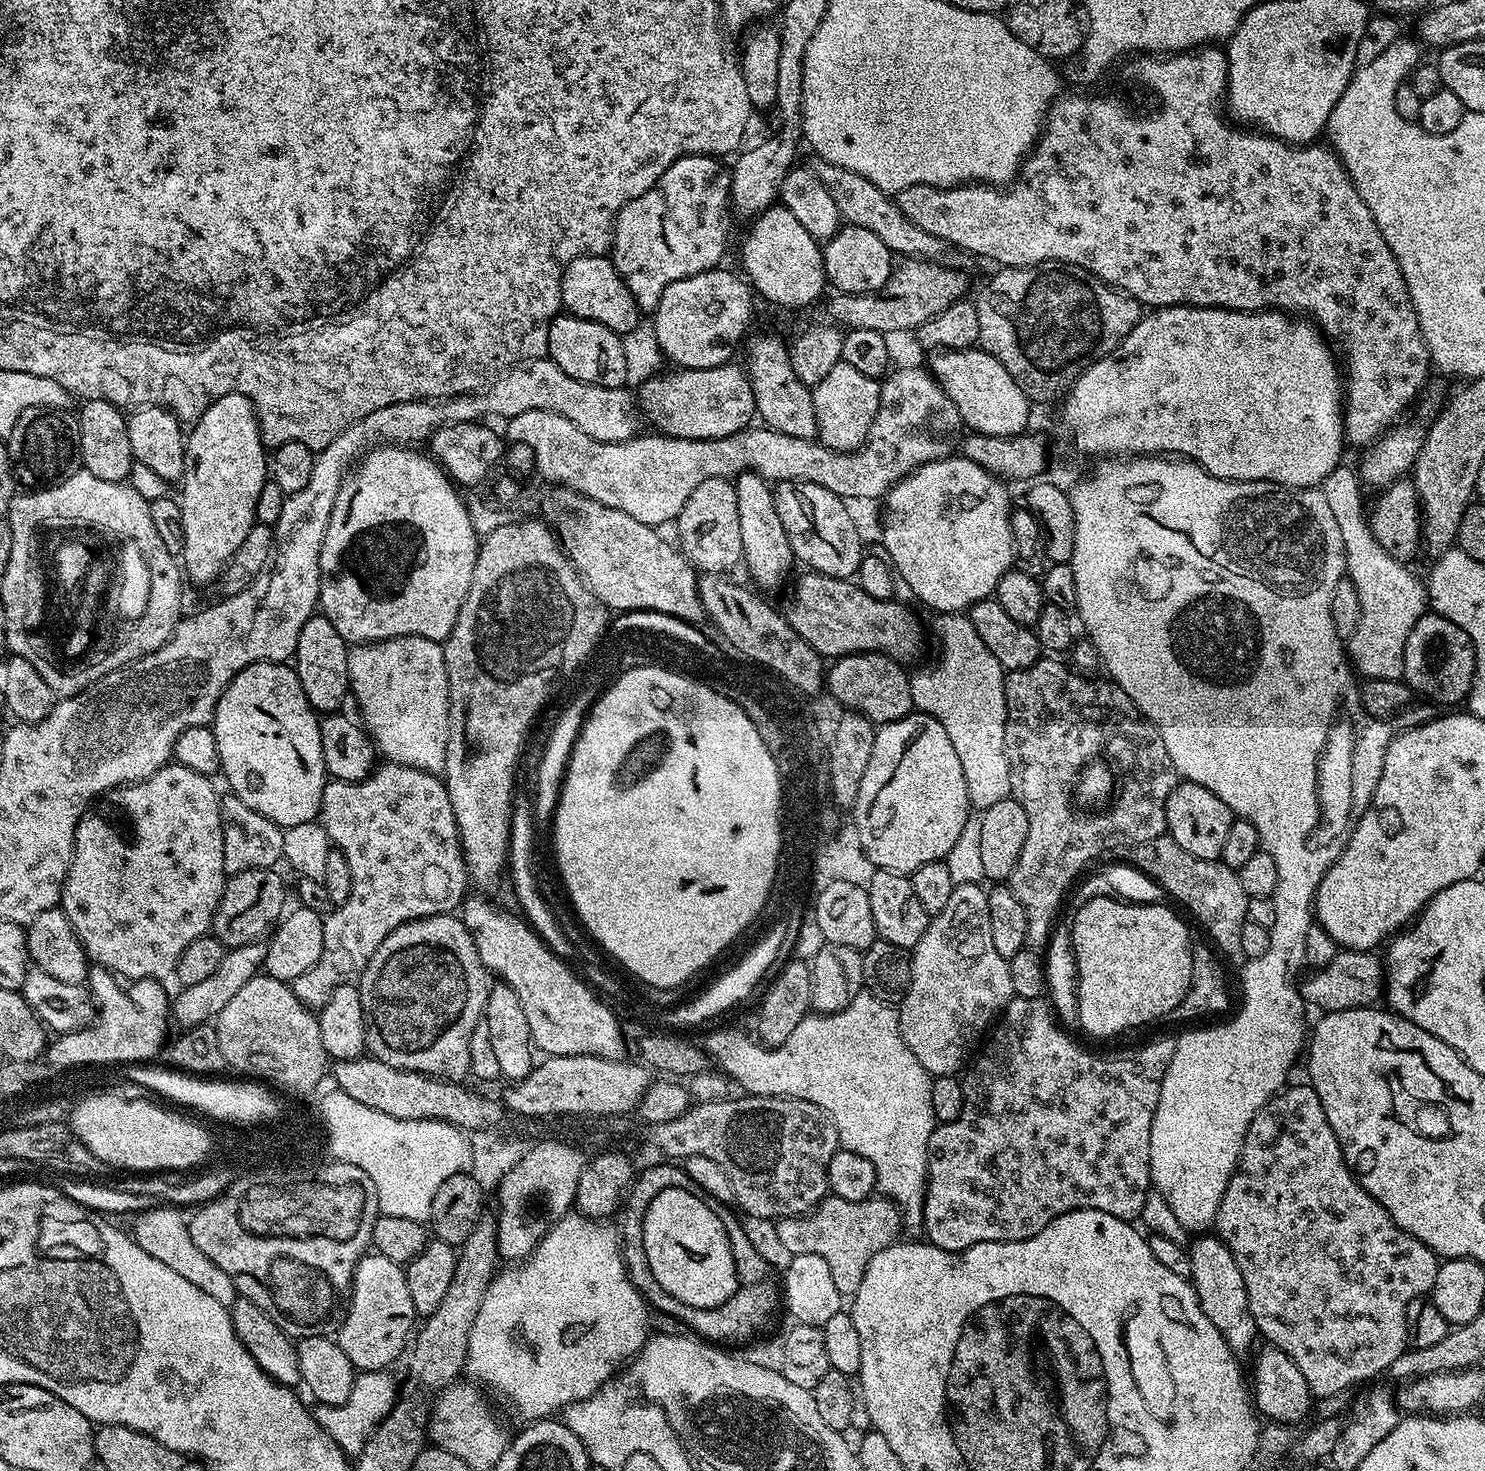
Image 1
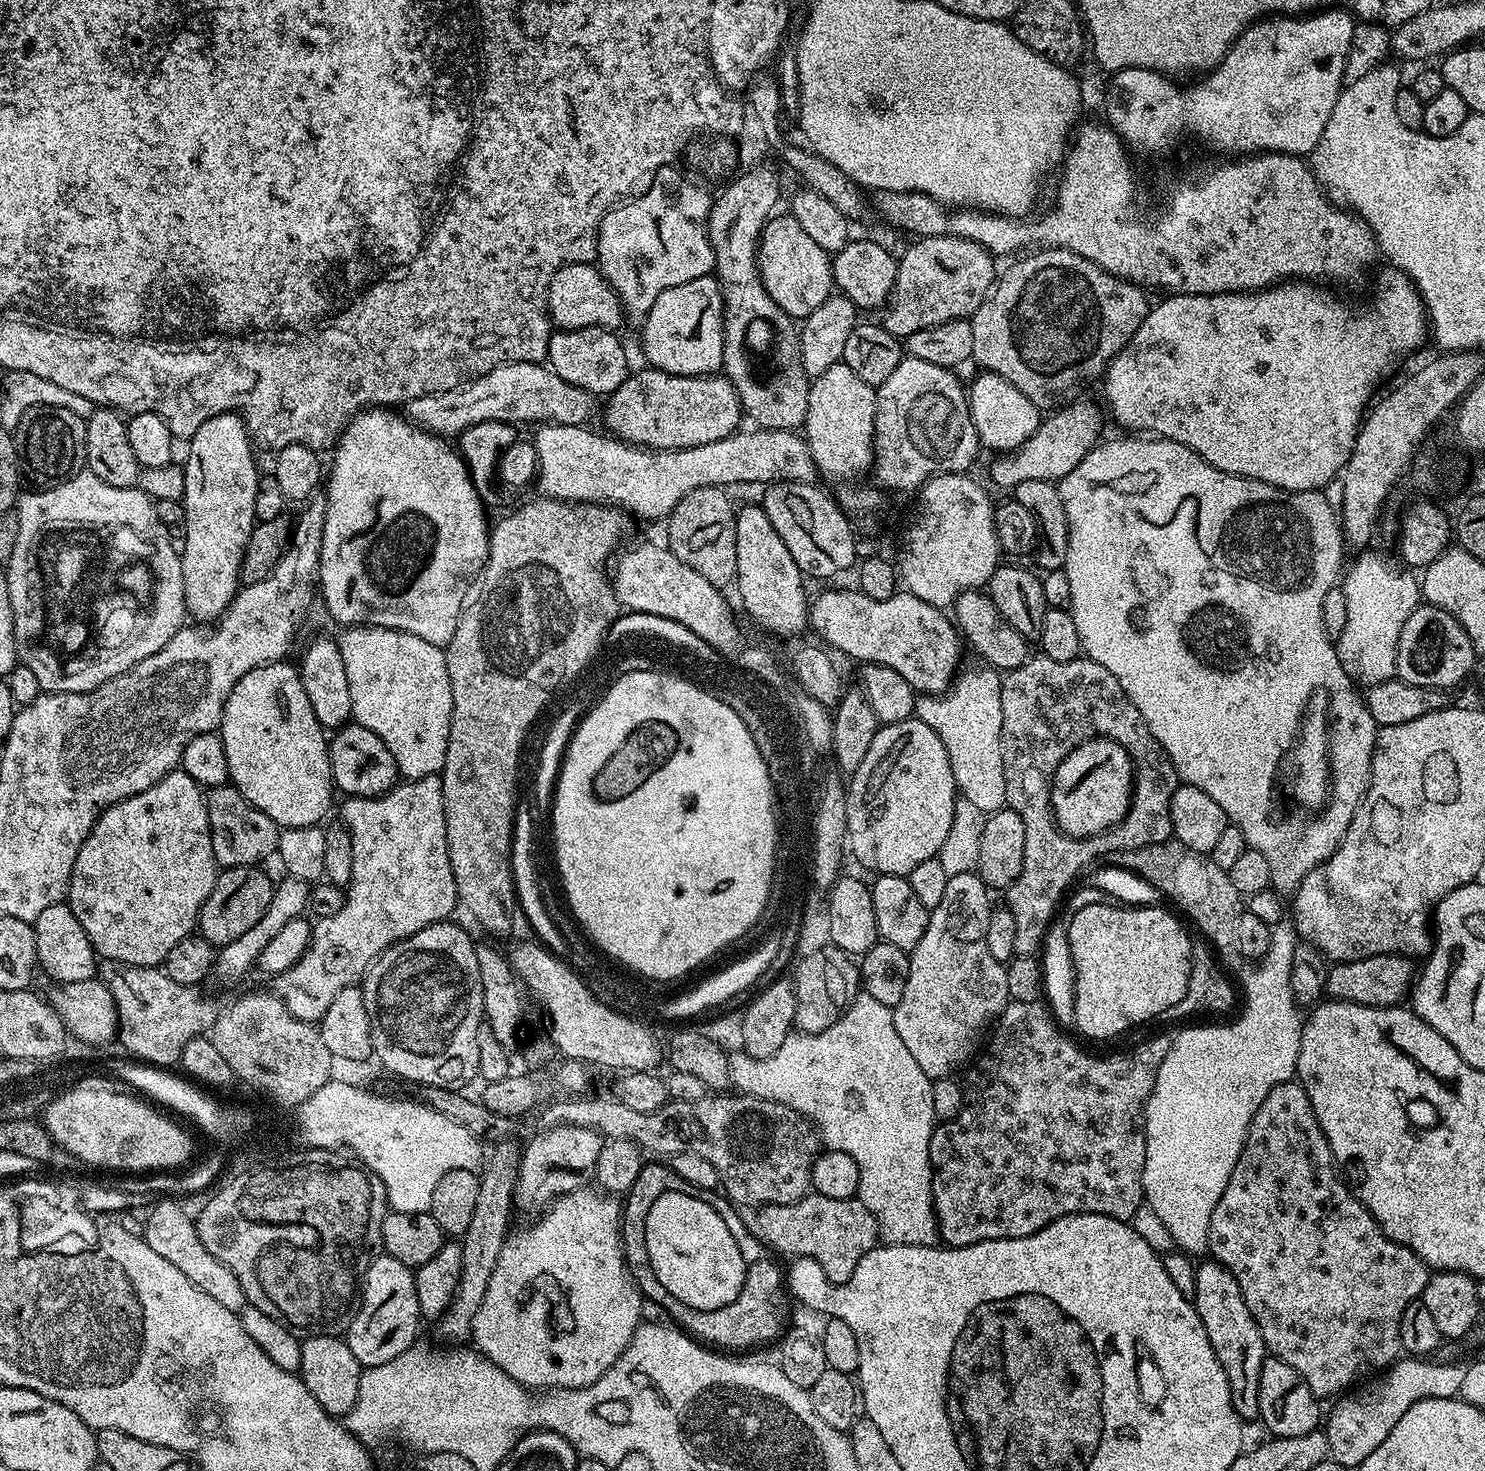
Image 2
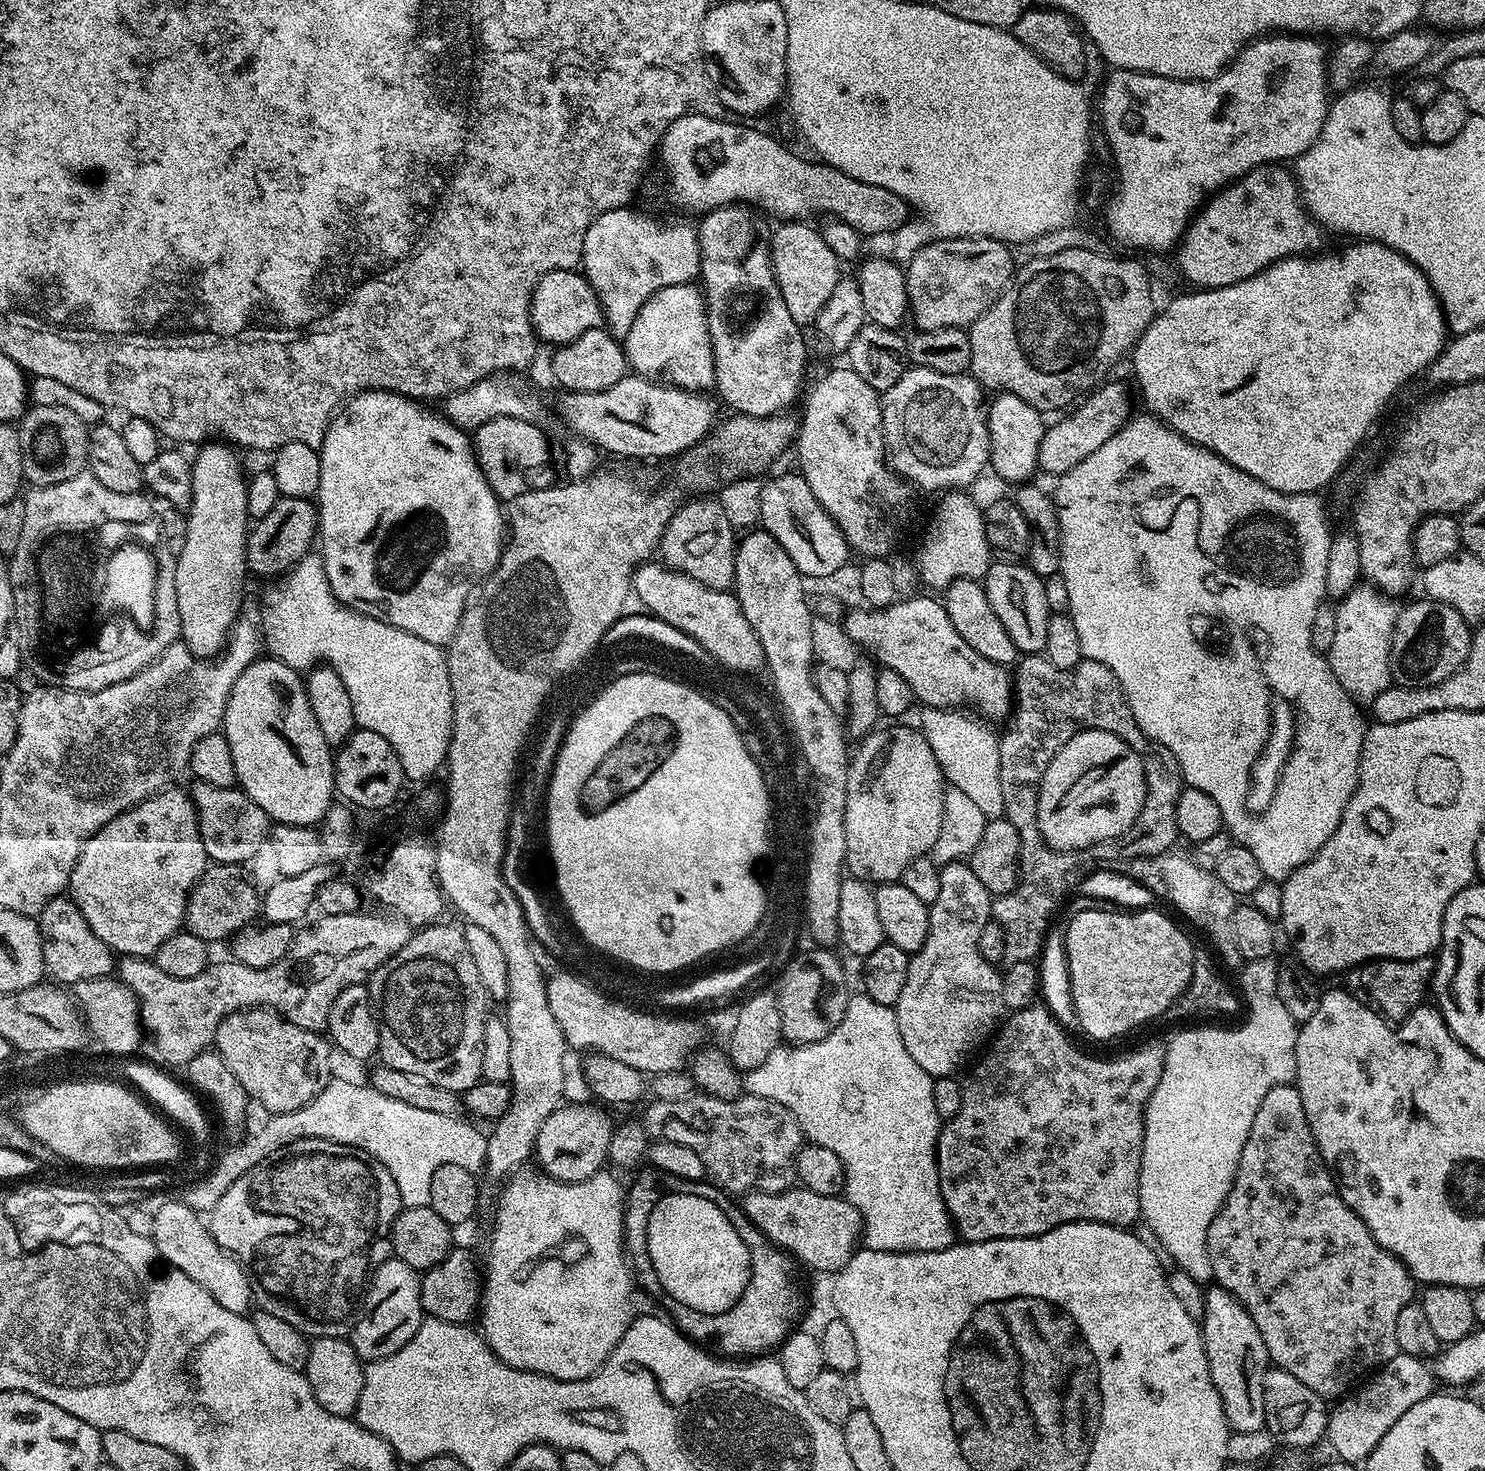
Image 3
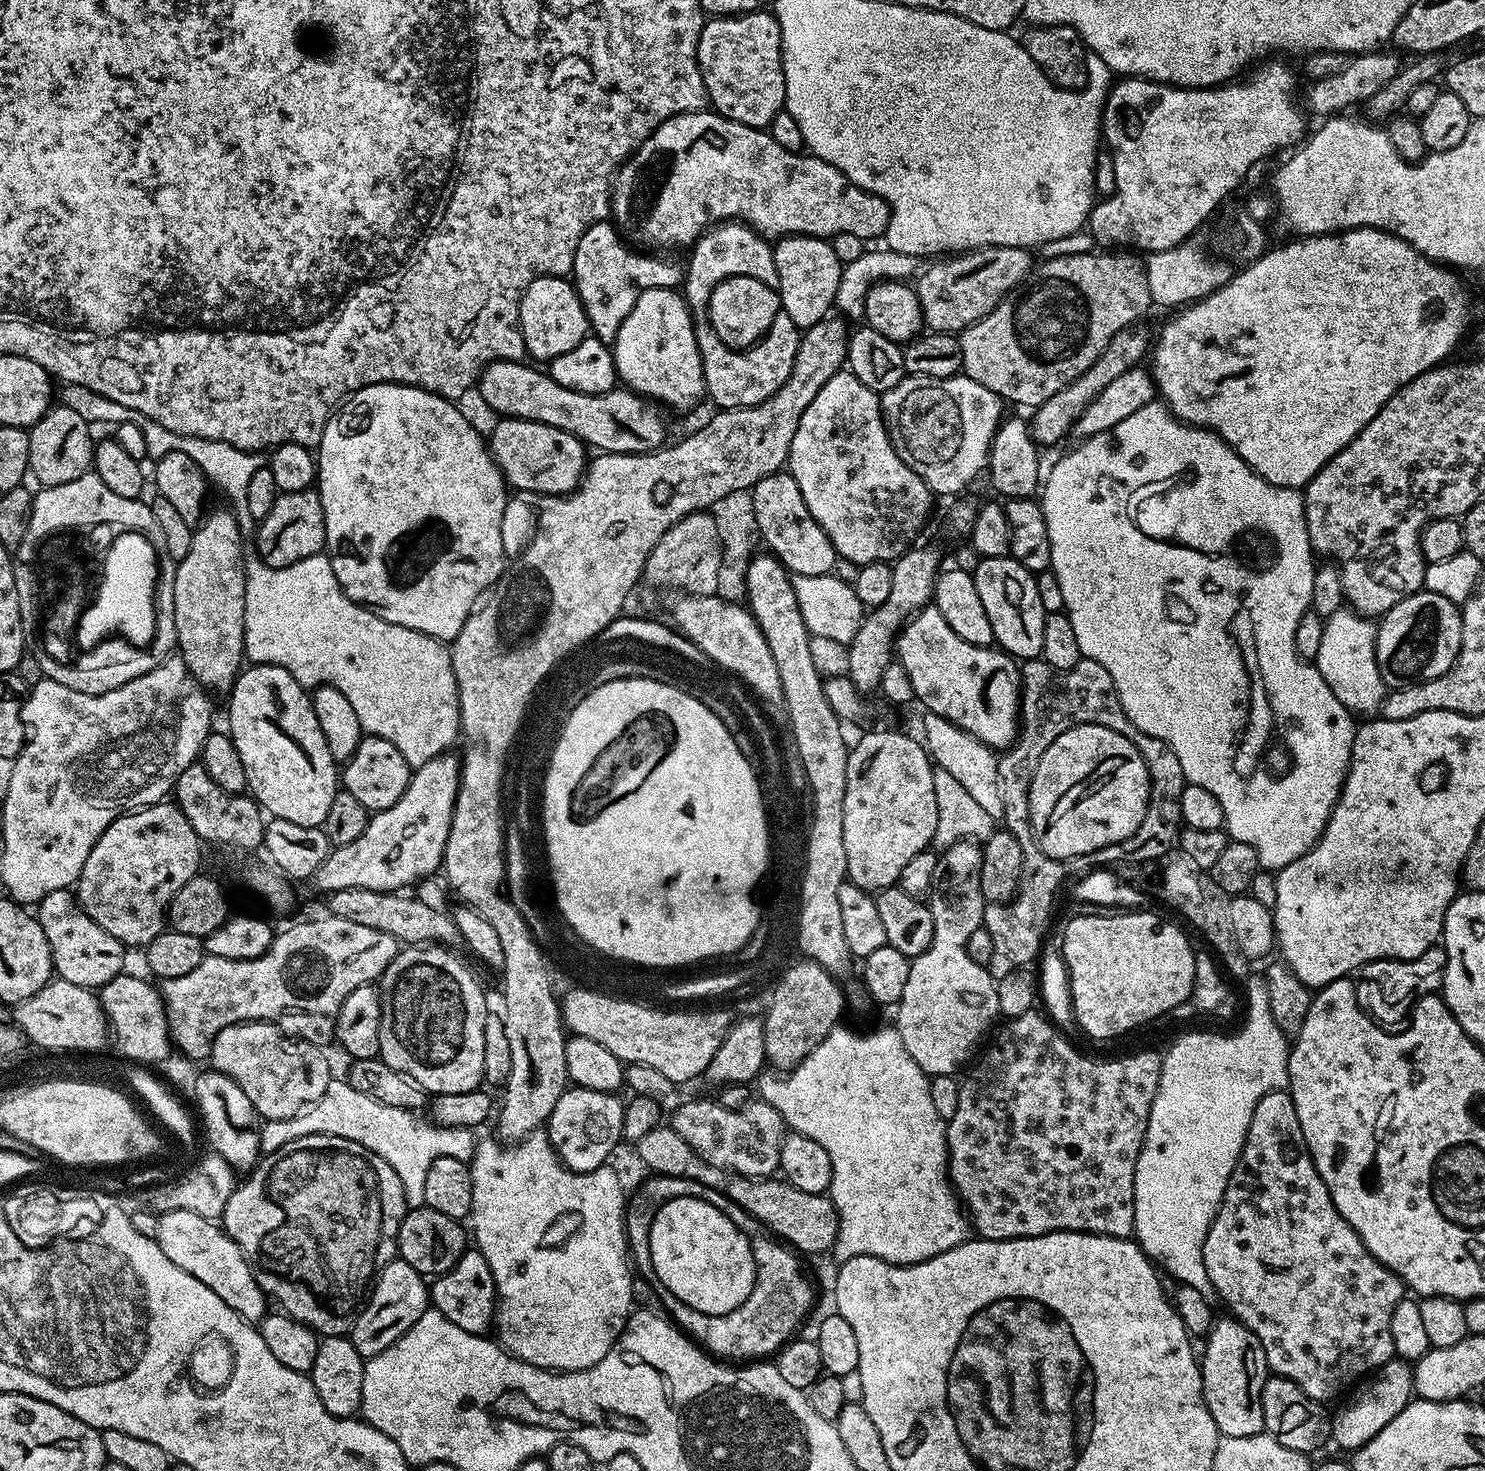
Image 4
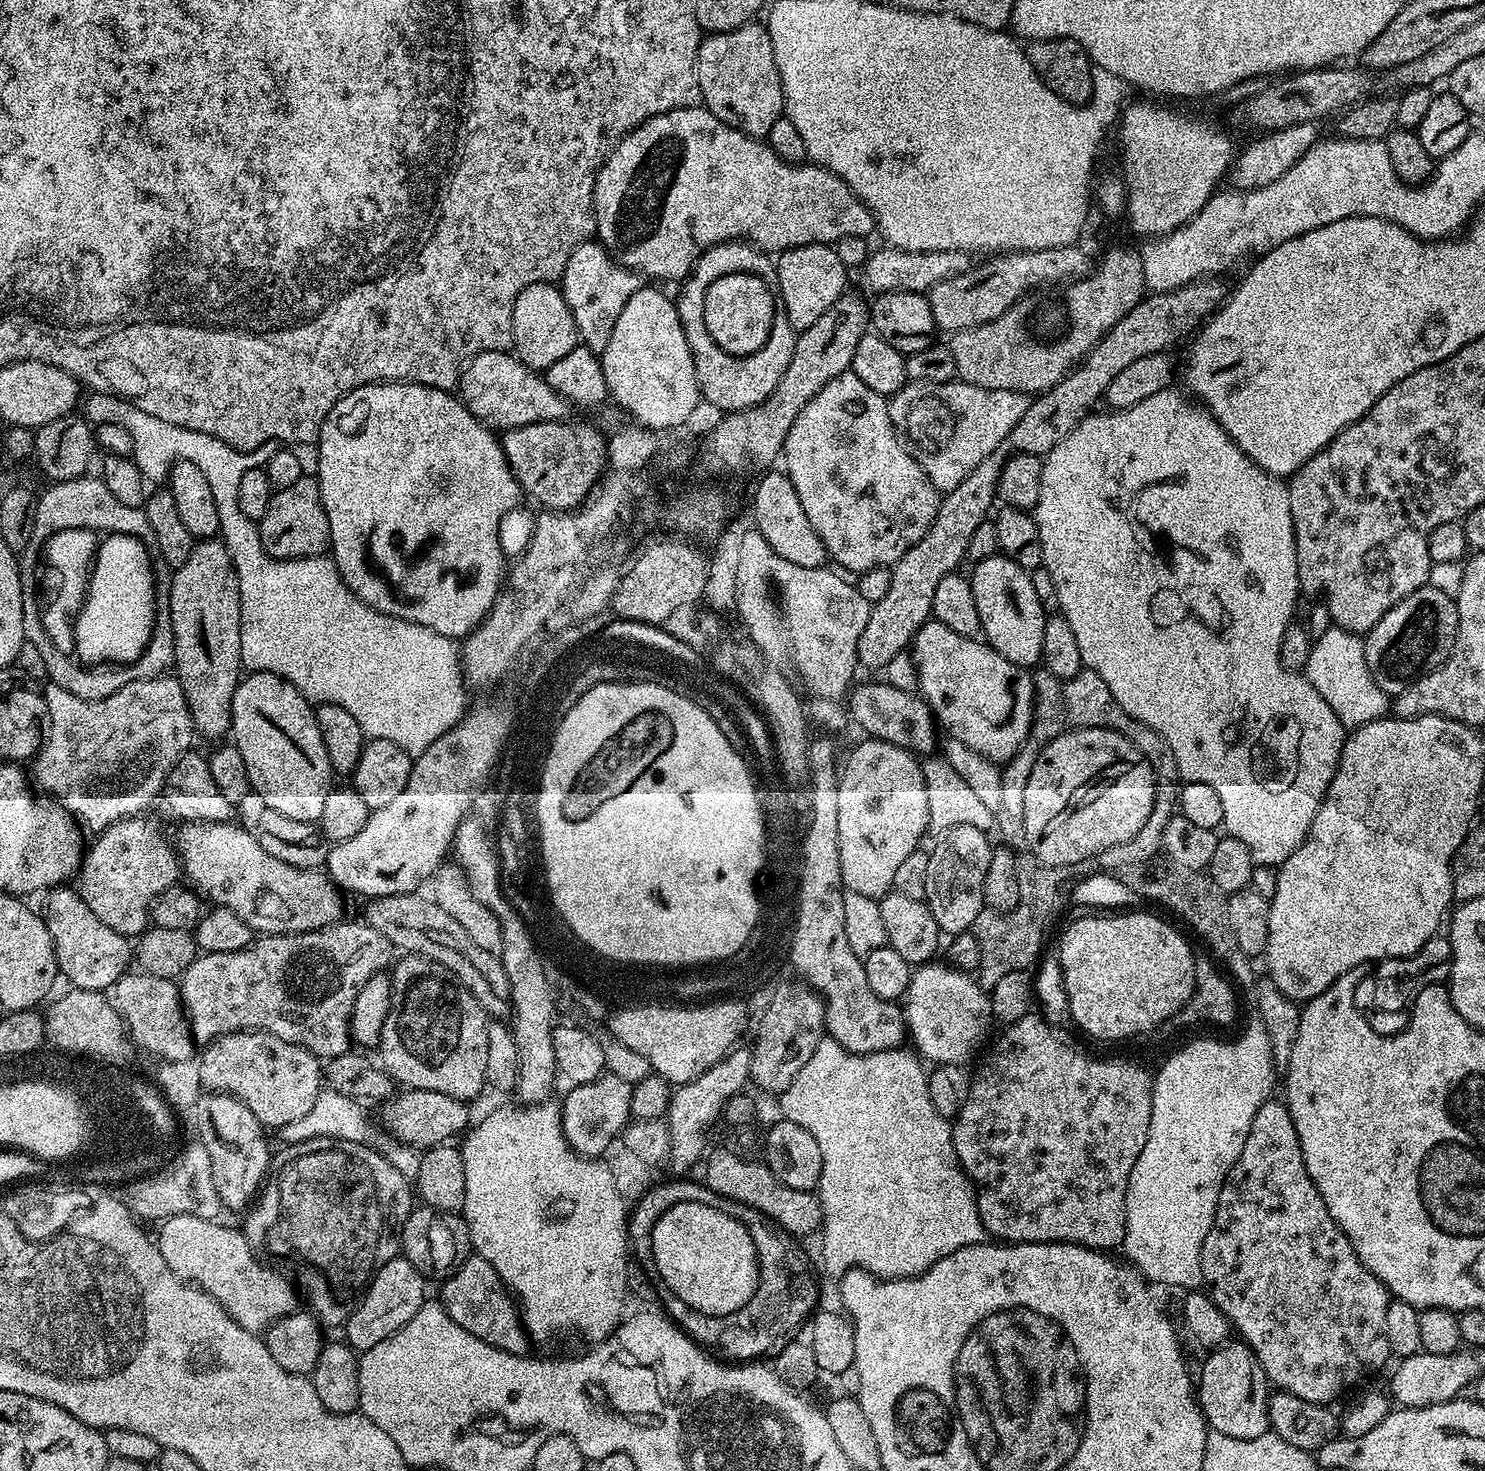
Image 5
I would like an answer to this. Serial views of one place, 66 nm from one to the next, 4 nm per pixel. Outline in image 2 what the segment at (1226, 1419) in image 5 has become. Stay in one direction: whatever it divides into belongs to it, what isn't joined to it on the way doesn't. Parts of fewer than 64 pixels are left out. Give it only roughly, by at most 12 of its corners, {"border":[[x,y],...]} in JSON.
{"border":[[1196,1264],[1194,1303],[1245,1422],[1266,1349],[1225,1264]]}

